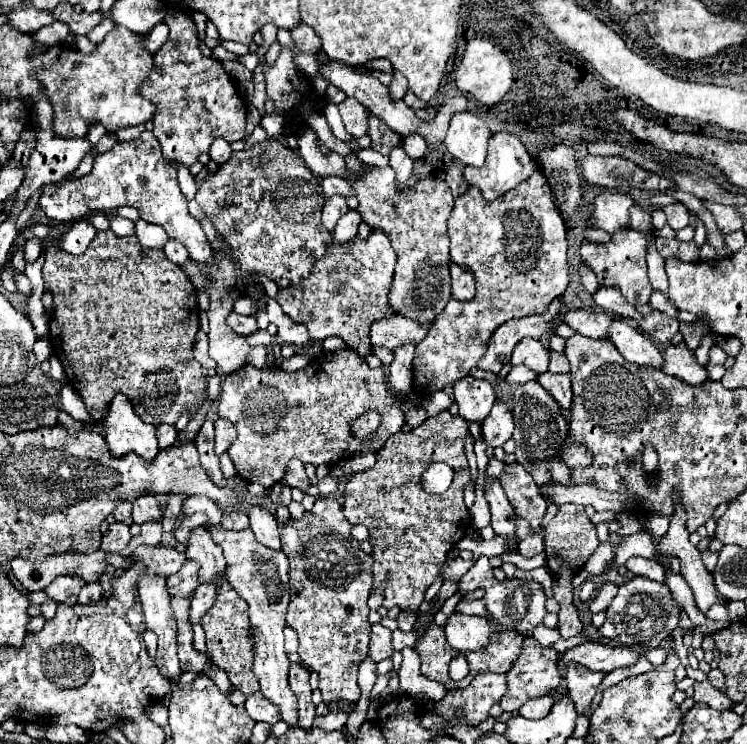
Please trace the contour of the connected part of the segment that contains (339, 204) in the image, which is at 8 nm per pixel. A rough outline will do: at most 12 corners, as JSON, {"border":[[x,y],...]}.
{"border":[[346,197],[326,199],[322,223],[332,233],[348,211]]}

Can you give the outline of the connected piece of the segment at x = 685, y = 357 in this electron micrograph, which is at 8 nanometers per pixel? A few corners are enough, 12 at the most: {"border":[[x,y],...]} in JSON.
{"border":[[684,341],[662,349],[664,373],[696,387],[708,379]]}

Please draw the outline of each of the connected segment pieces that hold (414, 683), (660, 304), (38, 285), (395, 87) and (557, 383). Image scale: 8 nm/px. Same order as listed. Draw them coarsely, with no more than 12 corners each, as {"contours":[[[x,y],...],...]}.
{"contours":[[[402,649],[398,671],[400,695],[428,695],[438,701],[444,685],[420,673],[420,655]],[[654,291],[650,305],[668,317],[678,317],[668,293]],[[42,261],[26,265],[26,277],[34,283],[34,291],[44,291]],[[392,71],[388,87],[392,99],[402,99],[408,91],[408,81],[400,71]],[[542,373],[536,379],[562,405],[572,403],[570,375]]]}

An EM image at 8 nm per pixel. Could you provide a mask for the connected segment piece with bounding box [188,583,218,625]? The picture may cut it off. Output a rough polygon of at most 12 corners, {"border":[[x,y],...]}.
{"border":[[200,583],[190,603],[196,625],[216,599],[216,583]]}

